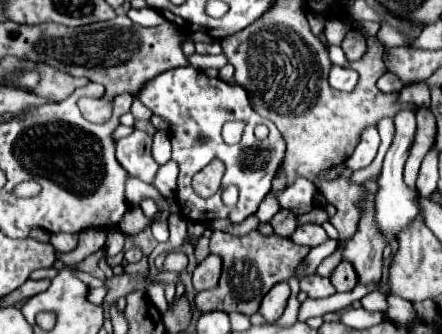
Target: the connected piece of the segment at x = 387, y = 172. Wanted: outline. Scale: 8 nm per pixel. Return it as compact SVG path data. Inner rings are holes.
M400 110L396 116L394 116L394 140L392 140L392 146L384 158L384 166L382 166L382 172L378 176L378 184L380 184L380 190L376 194L376 220L378 220L378 226L382 228L384 234L398 234L402 228L406 228L410 224L410 220L418 214L418 206L416 206L416 190L408 188L402 180L402 170L404 170L404 162L410 154L410 148L412 148L412 142L414 142L414 134L416 134L416 114L414 110Z

